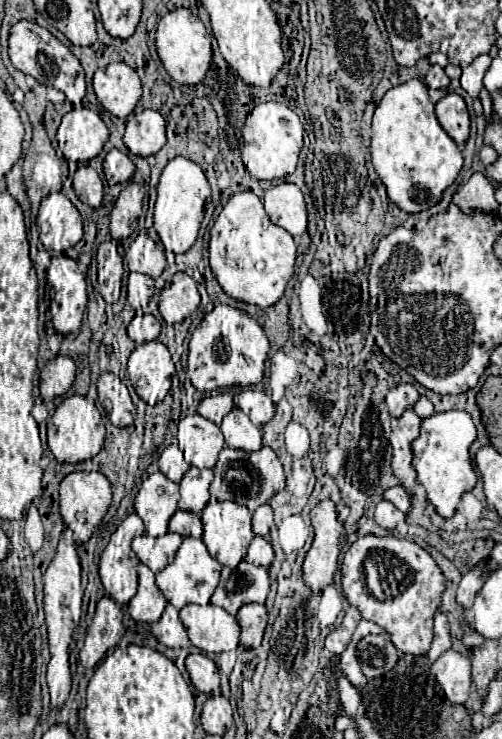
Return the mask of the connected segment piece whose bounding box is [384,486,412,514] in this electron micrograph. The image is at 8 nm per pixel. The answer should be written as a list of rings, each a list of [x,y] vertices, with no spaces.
[[[392,486],[392,488],[388,488],[388,490],[384,492],[384,498],[390,500],[390,502],[394,502],[394,506],[398,506],[404,514],[406,514],[406,512],[410,510],[410,506],[412,506],[412,502],[410,502],[406,490],[402,490],[402,486]]]

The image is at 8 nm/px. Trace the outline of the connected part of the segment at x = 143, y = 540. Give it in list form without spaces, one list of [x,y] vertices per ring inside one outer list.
[[[168,532],[160,538],[150,538],[142,534],[132,540],[132,550],[136,552],[142,564],[146,564],[154,574],[158,574],[174,560],[180,544],[182,544],[182,536],[174,532]]]

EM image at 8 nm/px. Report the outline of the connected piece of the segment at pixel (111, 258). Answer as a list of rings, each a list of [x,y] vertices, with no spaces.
[[[104,242],[98,248],[98,284],[106,304],[114,304],[120,298],[122,272],[122,258],[118,254],[116,242]]]

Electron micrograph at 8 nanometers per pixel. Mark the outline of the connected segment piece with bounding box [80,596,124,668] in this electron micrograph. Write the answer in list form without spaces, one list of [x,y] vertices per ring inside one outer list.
[[[104,596],[92,618],[92,624],[86,634],[86,642],[80,650],[80,664],[84,668],[94,668],[108,648],[114,648],[124,636],[122,610],[114,604],[112,598]]]

